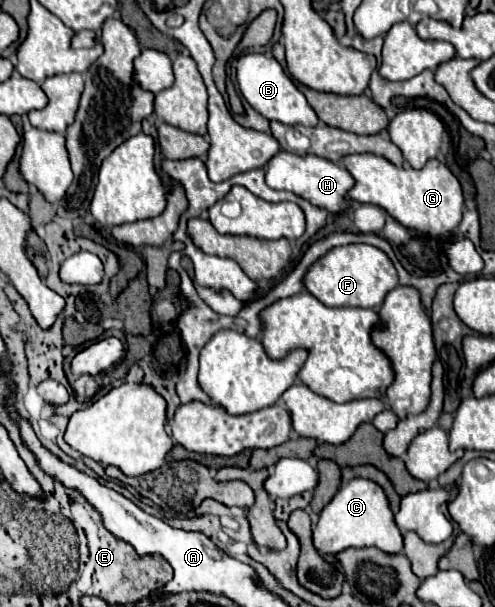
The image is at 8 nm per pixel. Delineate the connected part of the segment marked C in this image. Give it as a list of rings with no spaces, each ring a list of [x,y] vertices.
[[[352,479],[348,485],[342,485],[340,491],[334,495],[334,499],[322,509],[320,513],[320,519],[318,519],[318,525],[314,529],[314,547],[320,551],[320,553],[340,553],[348,547],[376,547],[388,555],[394,555],[394,553],[402,553],[404,551],[404,539],[402,539],[402,533],[400,529],[396,527],[396,521],[394,521],[394,513],[390,509],[390,503],[388,503],[388,497],[386,493],[382,491],[380,485],[376,485],[374,481],[368,481],[368,479]]]

